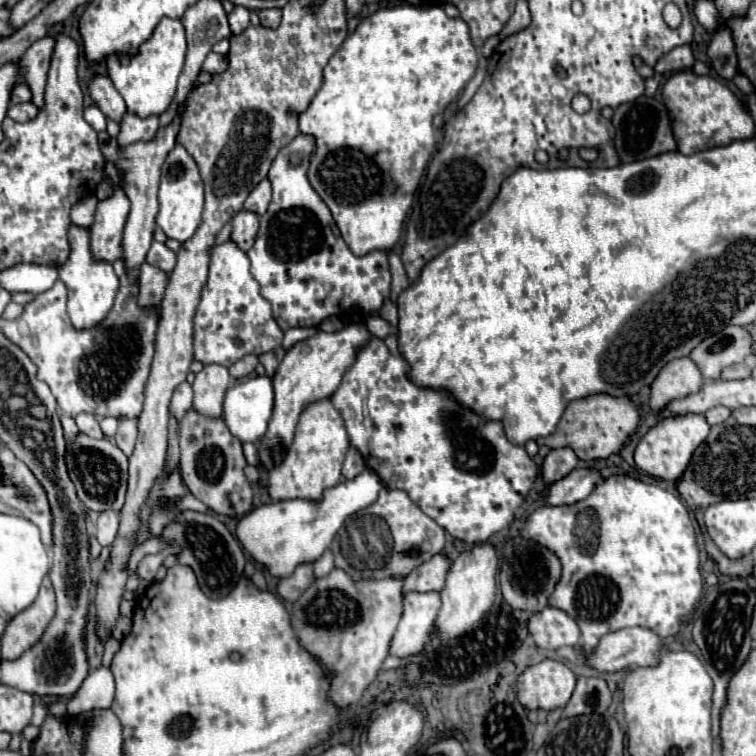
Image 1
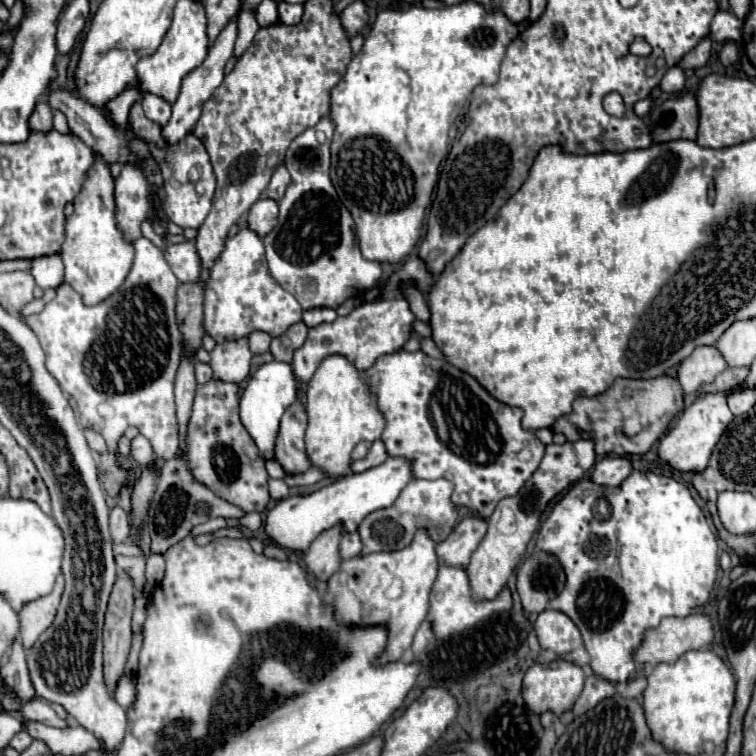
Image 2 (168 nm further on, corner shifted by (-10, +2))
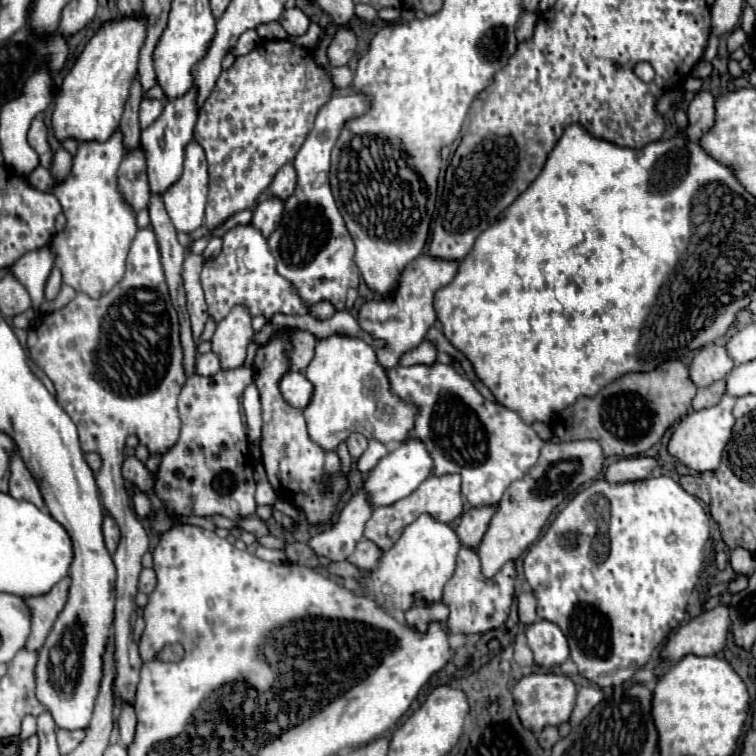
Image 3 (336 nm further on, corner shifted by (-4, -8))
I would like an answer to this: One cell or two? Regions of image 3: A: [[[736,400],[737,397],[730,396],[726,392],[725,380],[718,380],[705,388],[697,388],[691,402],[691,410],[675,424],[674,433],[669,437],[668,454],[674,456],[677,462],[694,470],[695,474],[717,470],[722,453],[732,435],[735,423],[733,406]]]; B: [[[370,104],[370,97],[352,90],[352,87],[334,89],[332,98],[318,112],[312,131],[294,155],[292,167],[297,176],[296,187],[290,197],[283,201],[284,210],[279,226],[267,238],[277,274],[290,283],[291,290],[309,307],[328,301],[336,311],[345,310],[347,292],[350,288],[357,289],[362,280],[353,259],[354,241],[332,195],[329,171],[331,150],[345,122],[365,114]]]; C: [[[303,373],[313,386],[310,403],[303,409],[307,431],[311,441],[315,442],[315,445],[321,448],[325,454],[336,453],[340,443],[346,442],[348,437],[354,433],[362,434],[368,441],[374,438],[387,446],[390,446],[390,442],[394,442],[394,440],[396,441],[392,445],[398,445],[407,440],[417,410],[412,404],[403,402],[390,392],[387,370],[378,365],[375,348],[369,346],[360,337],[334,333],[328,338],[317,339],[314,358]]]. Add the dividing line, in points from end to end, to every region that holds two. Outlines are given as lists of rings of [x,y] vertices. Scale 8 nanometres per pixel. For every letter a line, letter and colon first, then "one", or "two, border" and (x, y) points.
A: two, border (726, 392), (714, 405), (691, 410)
B: one
C: one

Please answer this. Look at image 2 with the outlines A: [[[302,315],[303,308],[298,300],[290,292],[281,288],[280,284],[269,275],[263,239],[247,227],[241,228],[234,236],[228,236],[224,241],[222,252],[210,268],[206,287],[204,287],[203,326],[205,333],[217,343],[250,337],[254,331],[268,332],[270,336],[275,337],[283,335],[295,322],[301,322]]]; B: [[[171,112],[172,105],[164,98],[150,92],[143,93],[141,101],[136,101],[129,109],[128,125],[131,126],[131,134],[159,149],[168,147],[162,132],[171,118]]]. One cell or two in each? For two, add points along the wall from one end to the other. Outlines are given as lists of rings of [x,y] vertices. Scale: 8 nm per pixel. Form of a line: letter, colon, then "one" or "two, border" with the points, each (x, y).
A: one
B: two, border (141, 101), (143, 113), (151, 120), (163, 126)

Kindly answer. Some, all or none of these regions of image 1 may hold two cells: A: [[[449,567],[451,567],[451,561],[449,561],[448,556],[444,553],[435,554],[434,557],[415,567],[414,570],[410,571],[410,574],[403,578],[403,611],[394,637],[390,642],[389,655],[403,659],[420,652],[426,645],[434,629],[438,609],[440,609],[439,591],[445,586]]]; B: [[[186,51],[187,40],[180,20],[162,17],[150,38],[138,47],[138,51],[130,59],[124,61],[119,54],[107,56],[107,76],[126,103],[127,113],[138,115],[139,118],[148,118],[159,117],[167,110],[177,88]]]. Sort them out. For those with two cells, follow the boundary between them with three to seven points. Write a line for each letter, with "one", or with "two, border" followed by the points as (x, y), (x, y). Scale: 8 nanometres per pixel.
A: two, border (438, 592), (435, 590), (422, 592), (411, 590), (403, 595)
B: one

